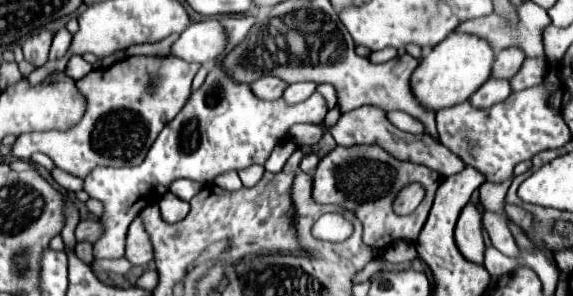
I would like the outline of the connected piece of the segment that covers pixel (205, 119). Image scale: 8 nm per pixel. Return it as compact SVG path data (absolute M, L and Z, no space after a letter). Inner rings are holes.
M223 17L221 19L221 25L223 25L225 35L227 35L225 51L215 59L213 69L209 71L205 83L195 93L191 93L191 97L187 99L187 103L179 111L179 115L163 127L163 131L159 133L157 141L153 143L153 147L149 149L145 161L141 165L119 167L119 169L117 167L95 167L85 177L85 191L93 199L103 201L103 205L105 205L105 213L101 219L103 219L103 225L107 227L107 231L105 231L103 239L99 239L99 243L93 245L95 259L119 259L119 257L123 257L125 235L127 235L127 227L129 227L131 219L135 219L135 215L141 213L141 209L145 205L157 203L169 191L169 185L175 179L191 179L191 181L205 185L205 183L211 183L221 173L241 171L241 169L247 169L251 165L265 165L273 147L287 141L285 137L289 137L289 131L293 125L297 125L297 123L323 123L323 119L327 115L327 103L325 103L325 97L321 93L315 91L309 99L295 103L295 105L289 105L285 99L263 101L251 91L249 83L237 83L223 67L223 59L249 35L255 21L257 21L255 17Z

